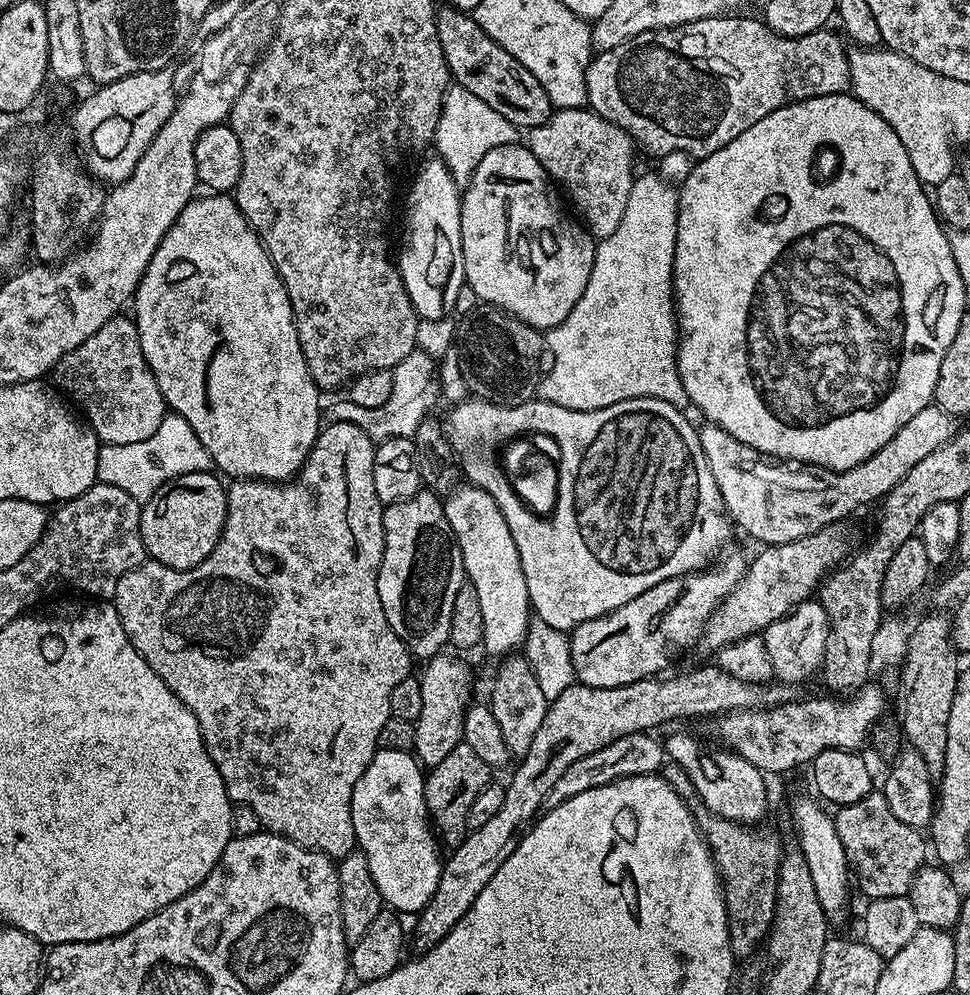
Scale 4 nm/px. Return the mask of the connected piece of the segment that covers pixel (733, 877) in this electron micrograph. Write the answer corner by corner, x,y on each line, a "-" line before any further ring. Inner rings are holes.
665,763
662,775
666,783
684,799
684,805
690,810
712,852
716,872
724,886
732,954
737,961
744,962
747,956
755,954
759,944
761,947
765,943
768,933
772,931
772,921
776,919
776,887
782,855
780,840
772,832
759,832
759,827
739,824
714,814
714,810
702,802
698,790
694,790
694,782
690,782
690,774
686,774
682,766

